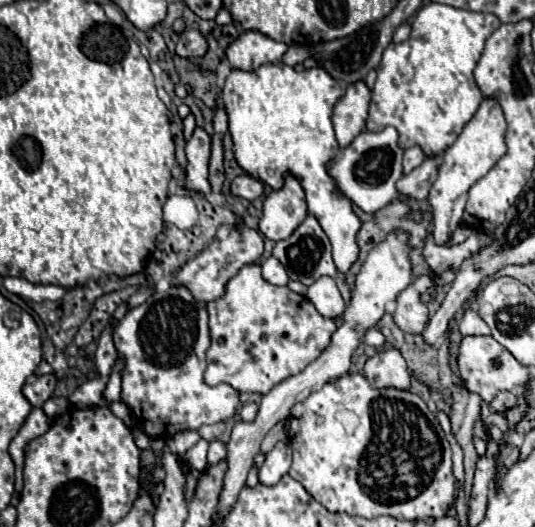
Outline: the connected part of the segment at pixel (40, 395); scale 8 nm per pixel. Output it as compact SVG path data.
M54 373L34 377L34 379L30 379L30 381L24 385L24 389L22 389L22 391L24 391L24 397L26 397L34 407L42 407L42 403L52 397L56 382L57 378Z

